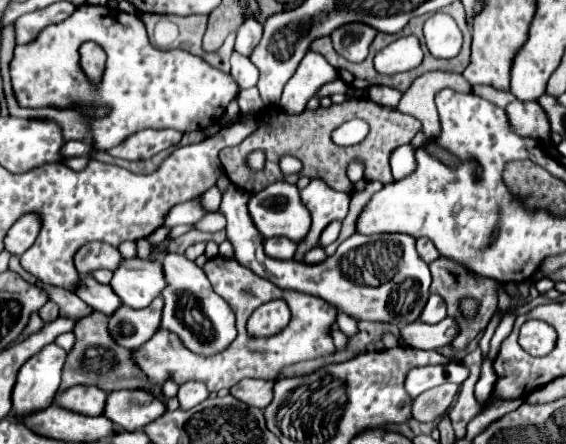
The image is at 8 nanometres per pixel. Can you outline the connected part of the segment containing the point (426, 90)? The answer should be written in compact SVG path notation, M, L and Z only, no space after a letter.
M428 71L420 75L418 79L414 79L414 83L402 95L402 101L398 103L398 111L422 121L422 130L410 142L413 147L418 148L423 145L427 141L426 135L438 133L440 121L438 121L434 98L440 89L446 89L446 87L460 89L460 91L472 91L472 85L460 73Z

